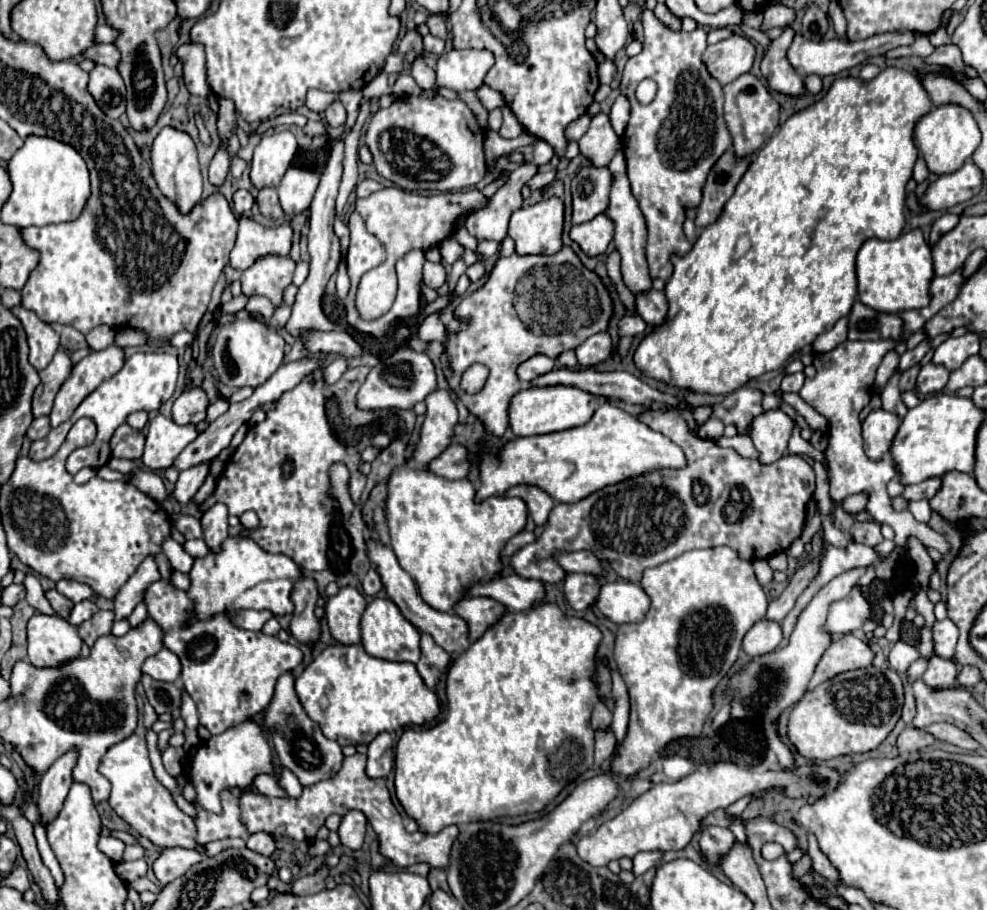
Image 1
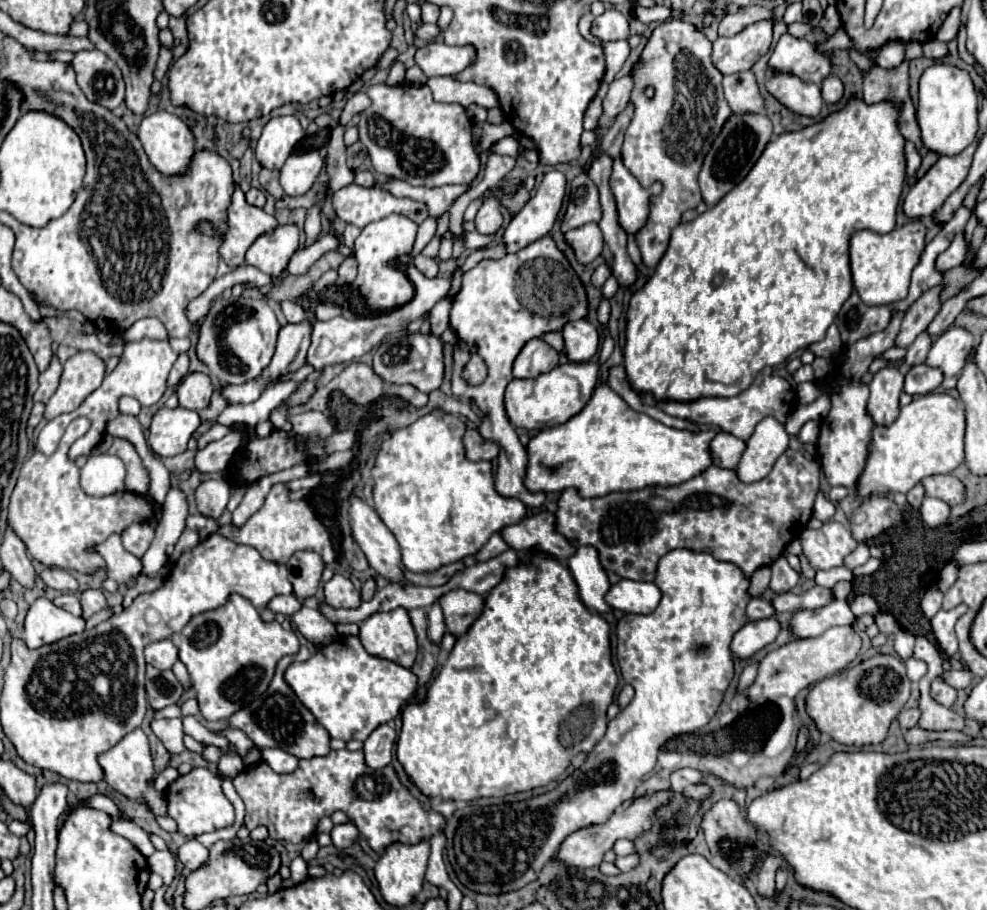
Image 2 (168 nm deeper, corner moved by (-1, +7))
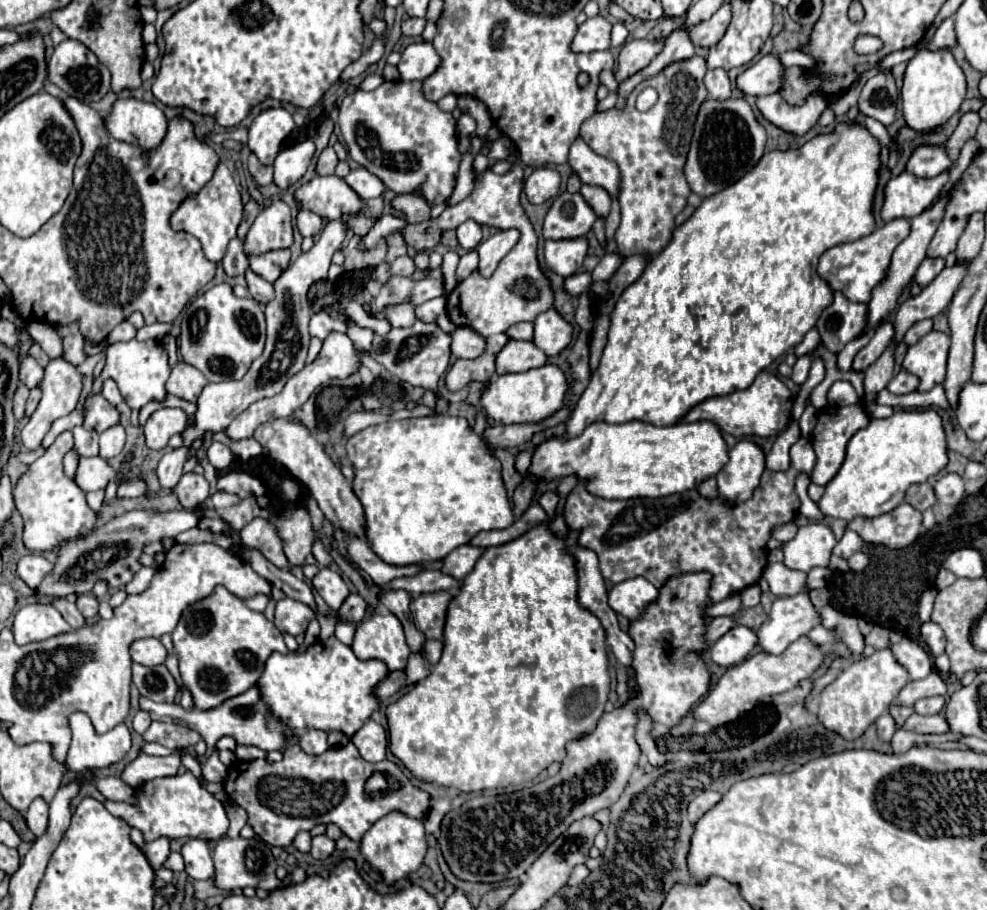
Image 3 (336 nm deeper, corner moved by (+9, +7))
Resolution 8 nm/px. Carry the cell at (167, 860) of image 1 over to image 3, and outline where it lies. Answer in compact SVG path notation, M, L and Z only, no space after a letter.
M188 839L188 843L182 847L182 857L186 863L186 873L192 879L214 877L212 851L204 839Z

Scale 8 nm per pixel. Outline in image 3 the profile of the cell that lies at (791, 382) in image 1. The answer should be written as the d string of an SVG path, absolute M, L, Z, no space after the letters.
M804 355L804 357L798 357L796 365L794 365L794 371L792 371L792 381L802 385L808 377L808 371L812 367L812 355Z

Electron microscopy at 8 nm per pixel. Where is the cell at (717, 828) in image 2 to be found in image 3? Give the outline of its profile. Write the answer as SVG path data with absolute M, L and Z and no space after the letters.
M702 791L700 795L696 795L688 805L688 819L696 823L708 809L712 809L720 801L720 797L722 795L716 791Z

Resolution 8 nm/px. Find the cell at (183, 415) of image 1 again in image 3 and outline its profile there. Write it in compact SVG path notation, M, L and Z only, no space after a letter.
M178 361L172 367L172 373L166 381L166 391L180 397L180 399L196 403L196 399L202 393L204 385L208 385L208 381L196 367L186 365L184 361Z

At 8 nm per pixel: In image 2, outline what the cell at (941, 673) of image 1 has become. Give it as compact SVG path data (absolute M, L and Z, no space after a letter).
M938 675L934 681L932 681L932 687L930 687L930 695L934 701L946 705L946 707L952 707L952 703L956 701L956 689L946 685L946 681L942 681L942 675Z

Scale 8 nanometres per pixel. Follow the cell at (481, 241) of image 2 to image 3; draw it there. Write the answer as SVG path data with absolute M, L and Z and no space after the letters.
M384 215L382 219L378 219L374 223L374 227L368 231L368 235L362 237L362 247L372 247L378 241L384 241L386 235L402 231L406 227L406 221L402 217L394 217L394 215Z

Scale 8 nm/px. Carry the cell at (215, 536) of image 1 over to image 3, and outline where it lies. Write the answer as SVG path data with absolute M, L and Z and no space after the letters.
M184 473L172 491L178 495L184 509L196 509L208 497L208 489L210 487L208 487L208 481L204 479L204 475Z

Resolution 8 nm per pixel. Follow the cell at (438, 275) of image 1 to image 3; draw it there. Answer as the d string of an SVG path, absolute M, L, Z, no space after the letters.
M404 255L404 257L396 257L390 265L390 273L392 275L402 275L402 277L410 277L414 273L414 259Z

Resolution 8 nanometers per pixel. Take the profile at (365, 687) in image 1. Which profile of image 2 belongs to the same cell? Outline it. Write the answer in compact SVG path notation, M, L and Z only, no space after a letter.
M340 637L340 641L334 641L322 649L316 651L308 661L304 663L292 663L284 673L286 683L294 689L298 699L314 713L314 717L326 727L332 739L344 739L344 741L364 741L378 725L392 721L404 703L412 701L416 697L416 683L418 677L414 673L394 661L374 657L366 653L358 637Z

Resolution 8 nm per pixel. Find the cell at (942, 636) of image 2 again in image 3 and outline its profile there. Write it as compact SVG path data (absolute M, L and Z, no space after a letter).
M932 621L922 623L922 639L924 639L924 643L930 647L930 653L932 653L934 657L938 657L938 655L944 653L944 647L946 647L944 631L942 631L936 623L932 623Z

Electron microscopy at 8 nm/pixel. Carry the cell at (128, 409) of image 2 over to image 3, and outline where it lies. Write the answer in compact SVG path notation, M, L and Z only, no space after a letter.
M106 379L106 381L104 381L102 395L104 395L112 405L118 405L118 403L122 401L122 395L120 395L120 391L118 391L118 385L116 385L112 379Z

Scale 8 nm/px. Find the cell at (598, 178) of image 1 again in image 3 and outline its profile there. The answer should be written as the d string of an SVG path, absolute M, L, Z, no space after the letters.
M564 191L558 195L544 219L544 239L578 239L584 237L596 221L594 209L580 193Z

